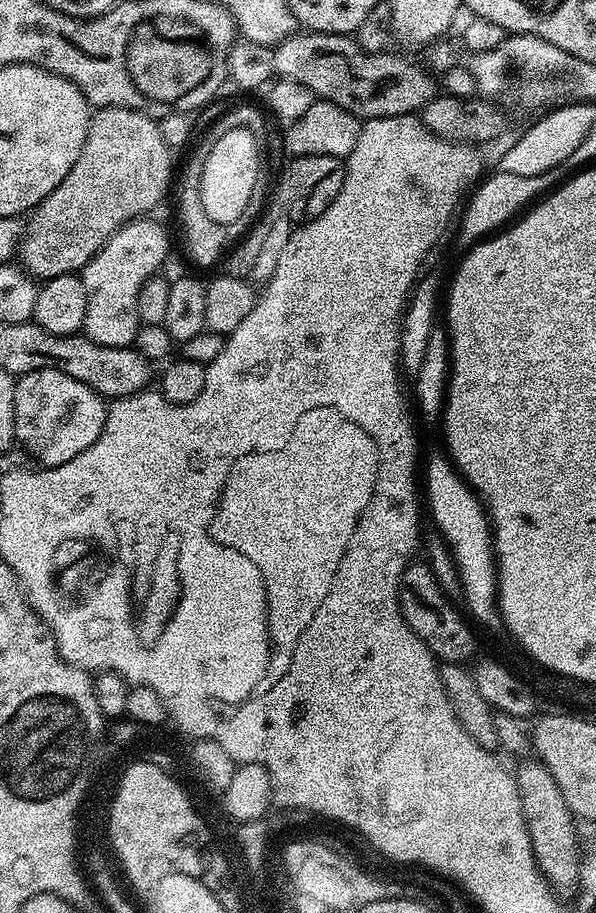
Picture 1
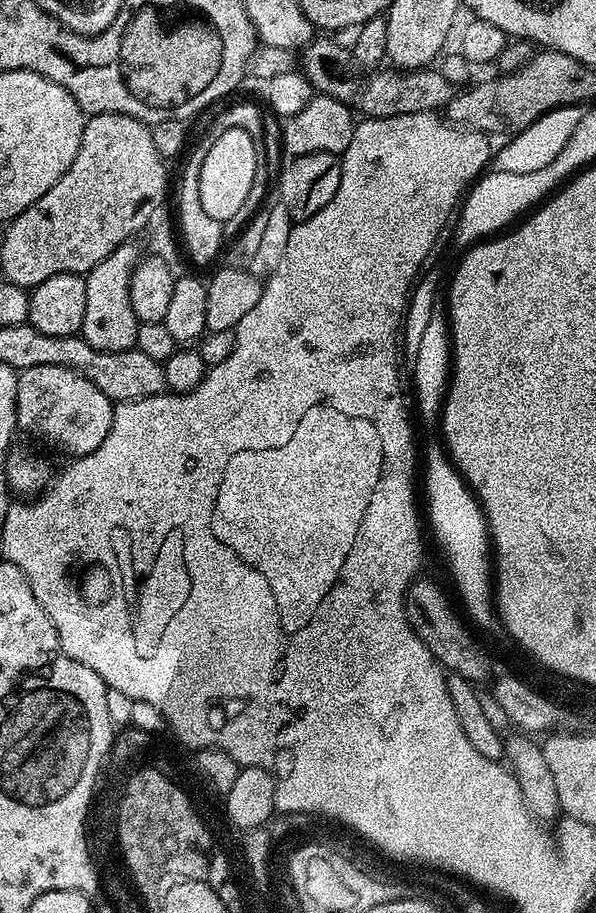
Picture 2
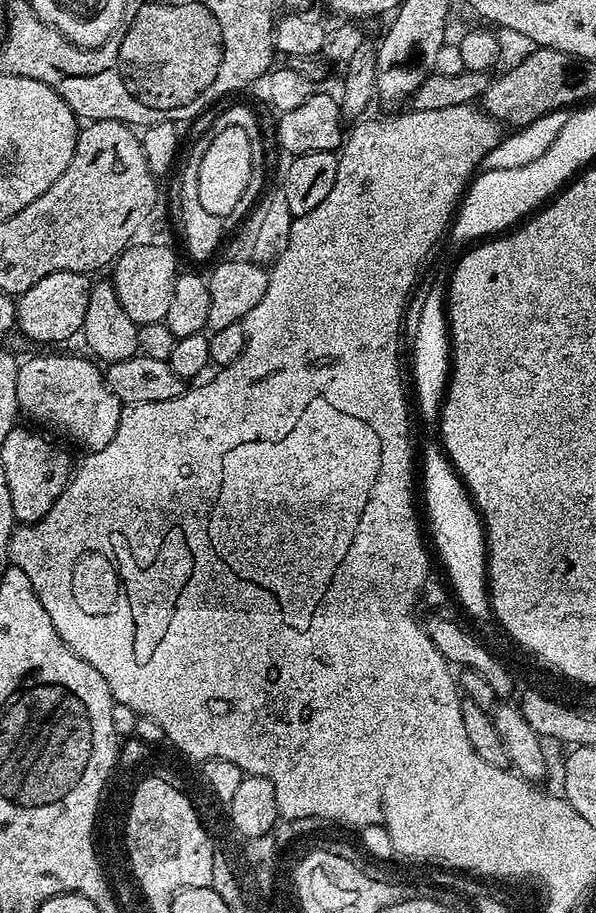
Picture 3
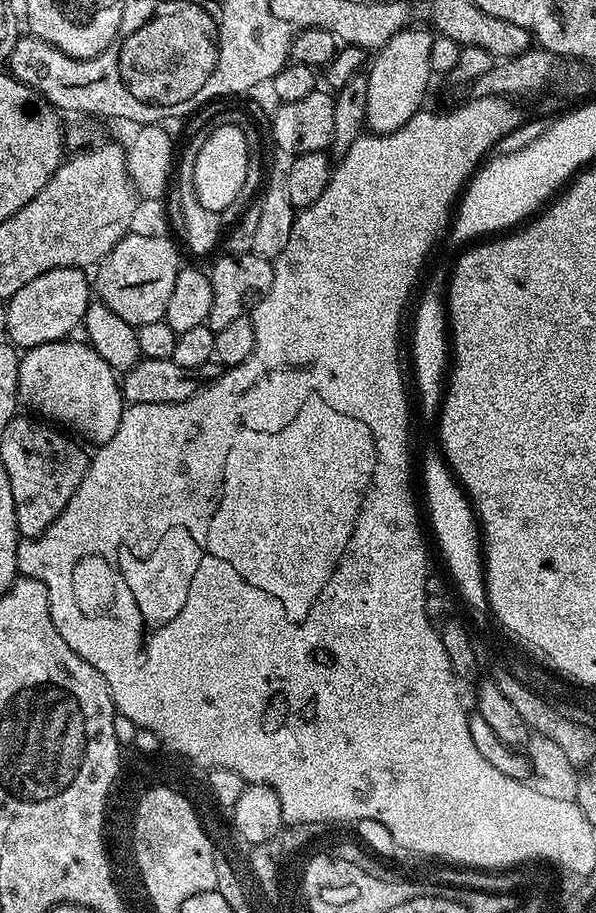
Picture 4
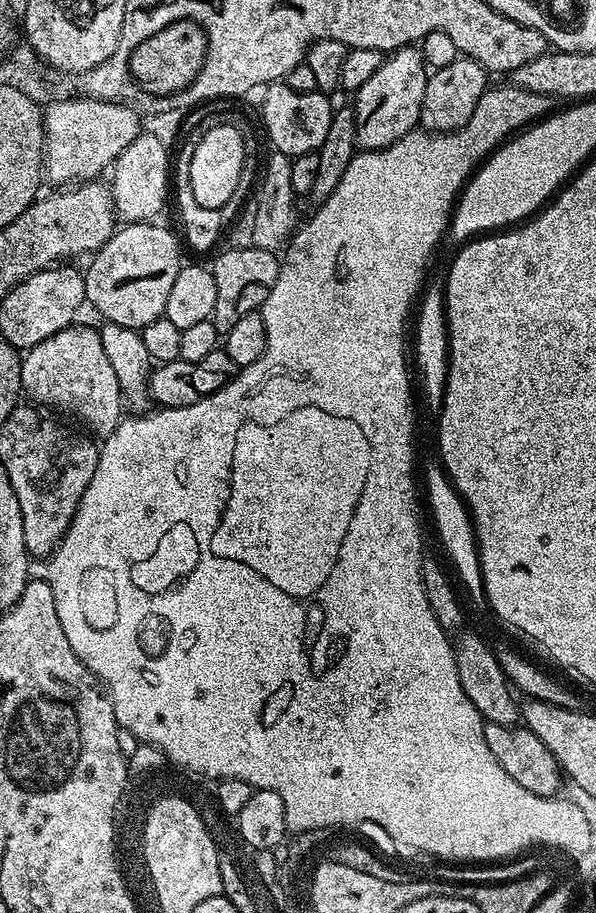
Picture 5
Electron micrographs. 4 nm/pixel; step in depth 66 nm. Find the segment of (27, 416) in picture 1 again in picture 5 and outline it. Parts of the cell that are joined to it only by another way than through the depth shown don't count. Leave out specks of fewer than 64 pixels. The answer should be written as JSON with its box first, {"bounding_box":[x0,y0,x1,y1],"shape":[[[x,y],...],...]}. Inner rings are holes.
{"bounding_box":[20,326,122,438],"shape":[[[69,326],[58,330],[58,334],[46,338],[46,342],[38,342],[38,346],[23,353],[20,361],[20,387],[27,399],[29,396],[30,399],[37,400],[32,401],[37,405],[45,404],[48,408],[57,408],[58,411],[81,420],[88,424],[93,437],[103,438],[110,435],[122,419],[120,383],[106,359],[106,350],[102,350],[99,331],[95,327],[76,327]]]}

